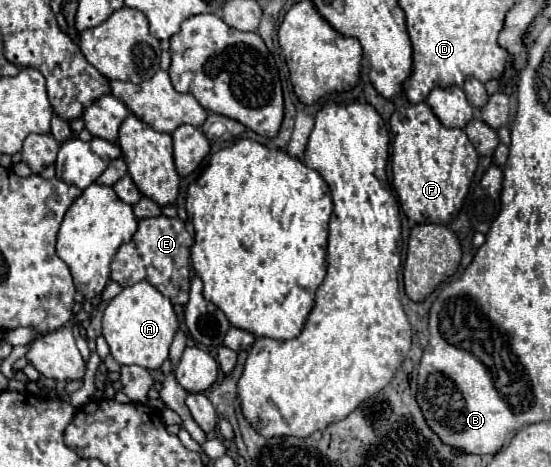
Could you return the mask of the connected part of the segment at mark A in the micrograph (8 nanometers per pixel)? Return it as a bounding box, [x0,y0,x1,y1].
[102,281,180,371]

